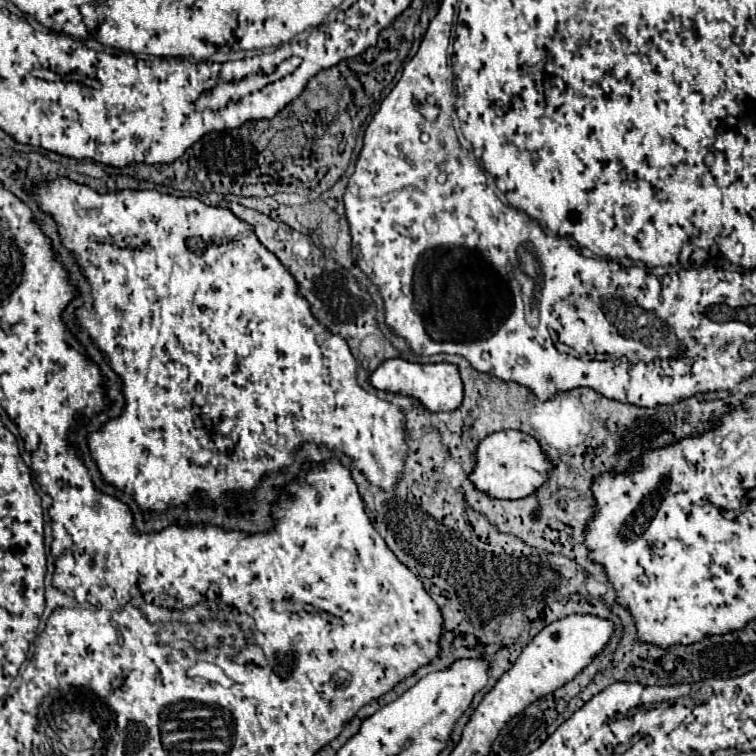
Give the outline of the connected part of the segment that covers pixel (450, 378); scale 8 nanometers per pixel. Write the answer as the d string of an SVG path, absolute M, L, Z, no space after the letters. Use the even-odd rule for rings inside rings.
M388 359L370 375L370 383L378 391L408 395L418 403L422 403L430 413L454 411L462 403L462 381L458 375L458 367L450 363L418 365L418 363L408 363L404 359Z

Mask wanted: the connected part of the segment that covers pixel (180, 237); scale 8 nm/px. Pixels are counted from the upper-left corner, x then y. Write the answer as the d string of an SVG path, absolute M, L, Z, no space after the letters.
M56 179L56 181L52 181L52 183L44 183L44 185L36 187L34 199L38 201L38 205L40 205L44 211L50 211L50 213L54 215L54 219L56 219L56 223L58 223L58 231L60 231L60 235L64 237L64 245L66 245L70 251L74 251L74 255L76 255L80 267L84 269L84 273L86 273L86 277L88 277L88 281L90 281L92 295L94 295L94 307L92 307L92 309L78 309L78 311L76 311L78 323L88 331L88 335L94 339L94 343L108 355L110 367L120 375L120 379L122 379L122 383L124 383L124 397L126 397L124 415L122 415L120 419L108 421L98 433L88 435L88 447L90 447L92 459L98 463L98 469L100 469L100 473L102 473L102 477L104 477L106 483L112 483L114 487L118 487L118 489L122 489L122 491L130 491L142 511L160 511L160 509L166 509L166 507L170 507L170 505L188 503L188 501L194 501L192 495L202 493L202 491L204 491L202 493L204 503L207 503L206 493L210 495L212 501L214 501L214 499L216 499L216 501L224 501L224 499L226 499L224 493L244 493L244 491L250 491L250 489L254 489L254 487L258 485L258 481L262 479L264 473L272 473L272 471L278 471L278 469L282 469L284 465L288 465L288 463L292 461L292 455L294 455L294 451L298 449L298 445L302 445L302 443L318 443L318 445L326 445L326 447L332 449L332 451L342 451L342 453L346 453L348 457L352 457L352 459L356 461L356 467L366 475L366 479L368 479L370 483L380 485L380 487L384 487L384 489L392 489L392 487L394 487L394 483L396 483L396 479L398 479L398 475L400 475L400 471L402 471L404 457L406 457L406 441L404 441L404 433L402 433L404 415L400 413L398 407L394 407L394 405L390 405L390 403L378 399L376 395L364 391L362 387L358 387L358 383L356 383L356 359L352 357L352 353L350 353L346 341L344 341L342 337L332 335L330 331L326 331L326 329L310 315L308 301L296 295L296 283L294 283L292 275L290 275L290 273L286 271L286 267L276 259L274 253L270 253L264 245L260 245L260 241L256 239L256 235L254 235L254 231L252 231L252 227L250 227L248 223L236 219L234 213L228 211L228 209L204 205L202 201L198 201L198 199L194 199L194 197L172 197L172 195L162 195L162 193L158 193L158 191L132 191L132 189L100 195L100 193L92 191L90 187L78 185L78 183L70 181L70 179Z

